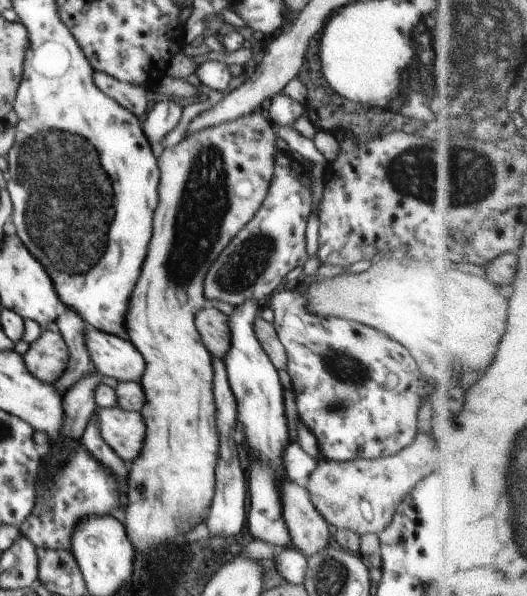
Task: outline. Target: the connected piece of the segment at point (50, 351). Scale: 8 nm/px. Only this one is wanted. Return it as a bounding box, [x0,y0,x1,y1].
[23,330,69,385]

